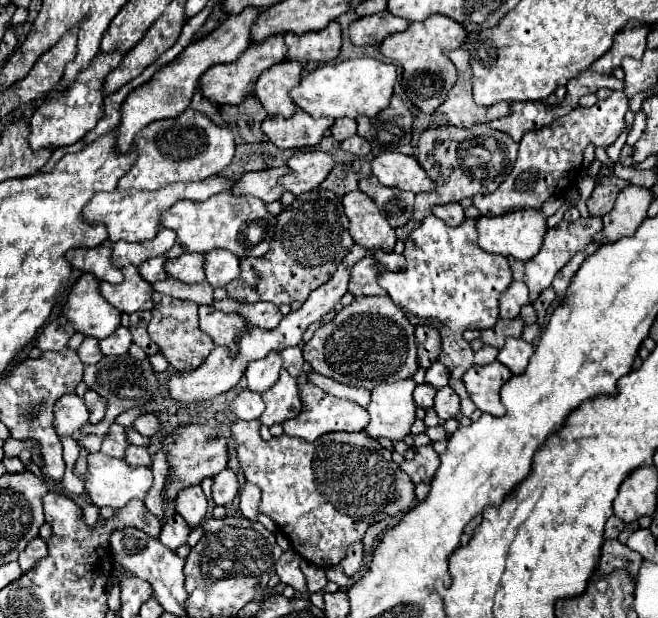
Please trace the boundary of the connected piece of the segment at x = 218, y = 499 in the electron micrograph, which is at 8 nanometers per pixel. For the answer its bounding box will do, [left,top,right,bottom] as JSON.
[212,469,240,505]

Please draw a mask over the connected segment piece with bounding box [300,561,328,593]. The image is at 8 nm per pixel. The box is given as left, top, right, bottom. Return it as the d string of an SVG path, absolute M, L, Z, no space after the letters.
M302 561L302 563L300 563L300 567L302 567L302 573L308 577L308 591L310 591L310 593L322 591L322 589L324 589L324 585L328 583L324 569L320 569L320 567L312 565L310 561Z

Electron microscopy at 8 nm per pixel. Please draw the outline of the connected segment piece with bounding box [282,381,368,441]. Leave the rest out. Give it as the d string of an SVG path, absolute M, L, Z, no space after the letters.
M306 381L300 387L300 397L302 397L302 411L294 419L286 419L282 423L284 433L290 437L302 437L304 441L316 441L324 433L332 431L364 431L368 425L368 411L360 407L358 403L352 403L348 399L338 399L334 395L328 395L314 383Z

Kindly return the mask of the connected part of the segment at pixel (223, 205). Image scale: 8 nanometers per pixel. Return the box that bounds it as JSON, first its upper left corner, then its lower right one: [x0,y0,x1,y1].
[160,191,276,258]

